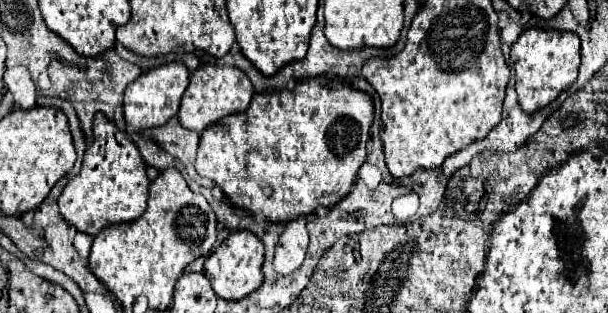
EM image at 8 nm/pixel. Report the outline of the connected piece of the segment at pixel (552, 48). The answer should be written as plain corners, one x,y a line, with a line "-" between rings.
527,29
511,45
511,61
517,75
519,105
527,113
535,113
541,107
555,101
561,91
569,89
577,79
579,69
579,37
571,31
543,31

